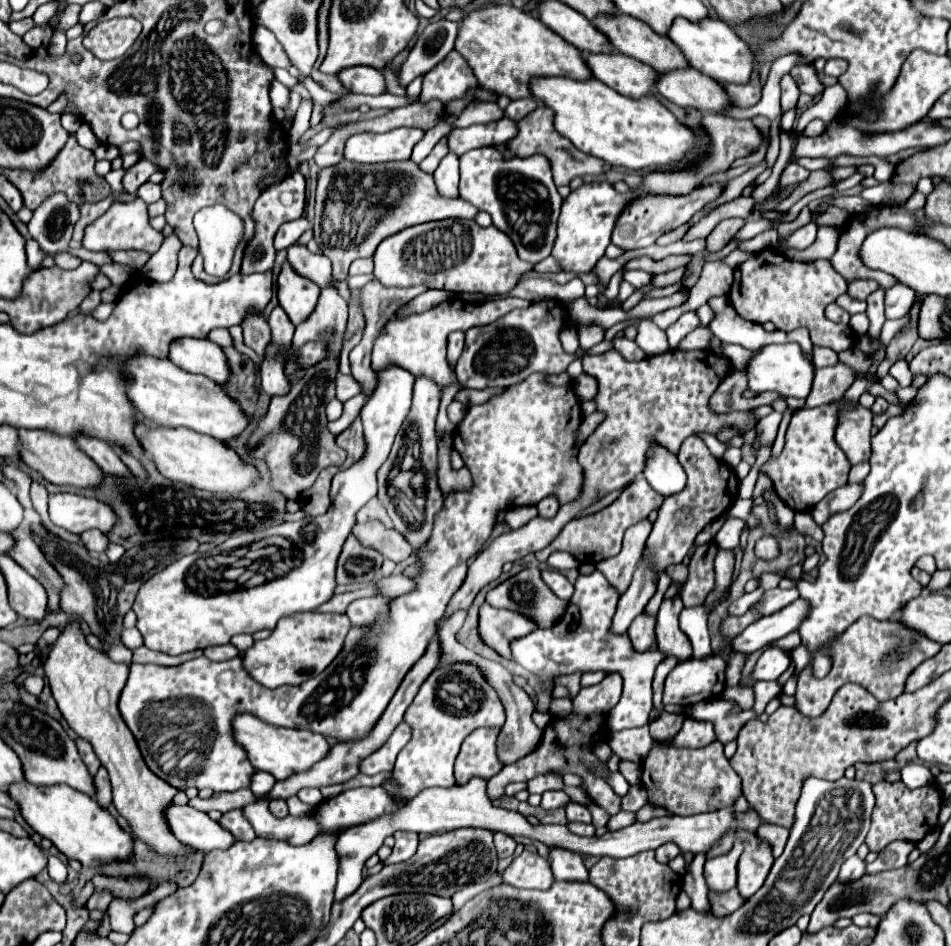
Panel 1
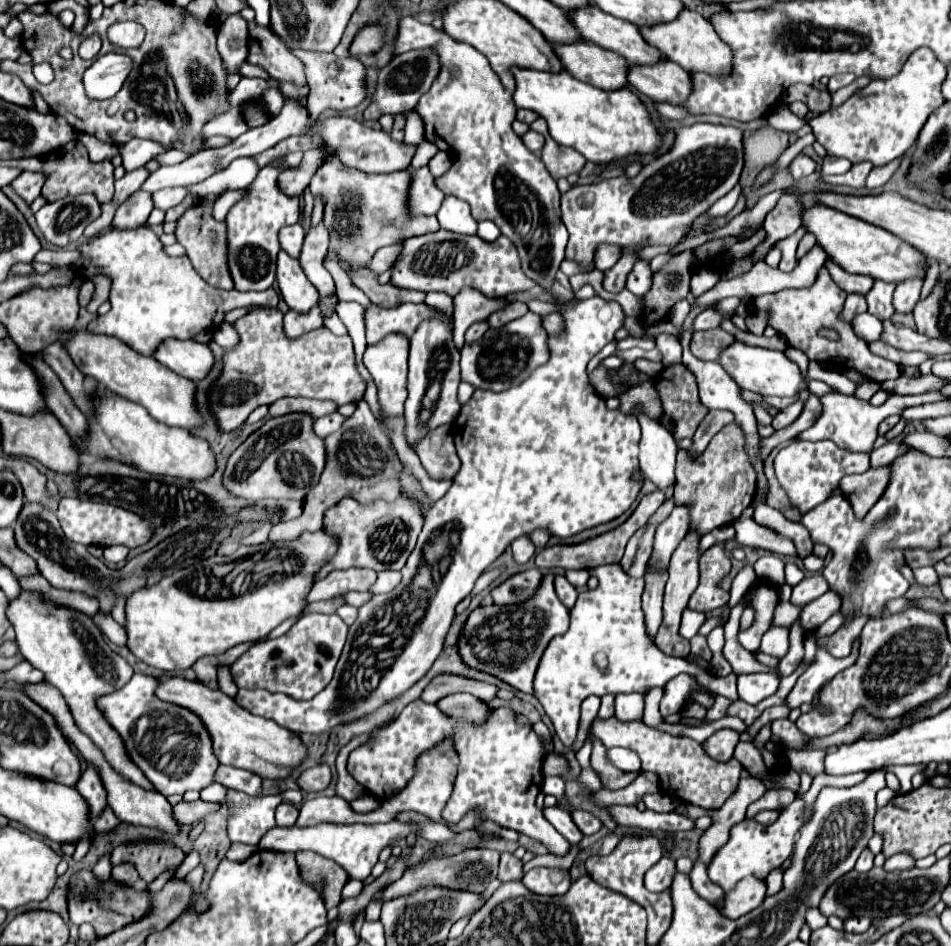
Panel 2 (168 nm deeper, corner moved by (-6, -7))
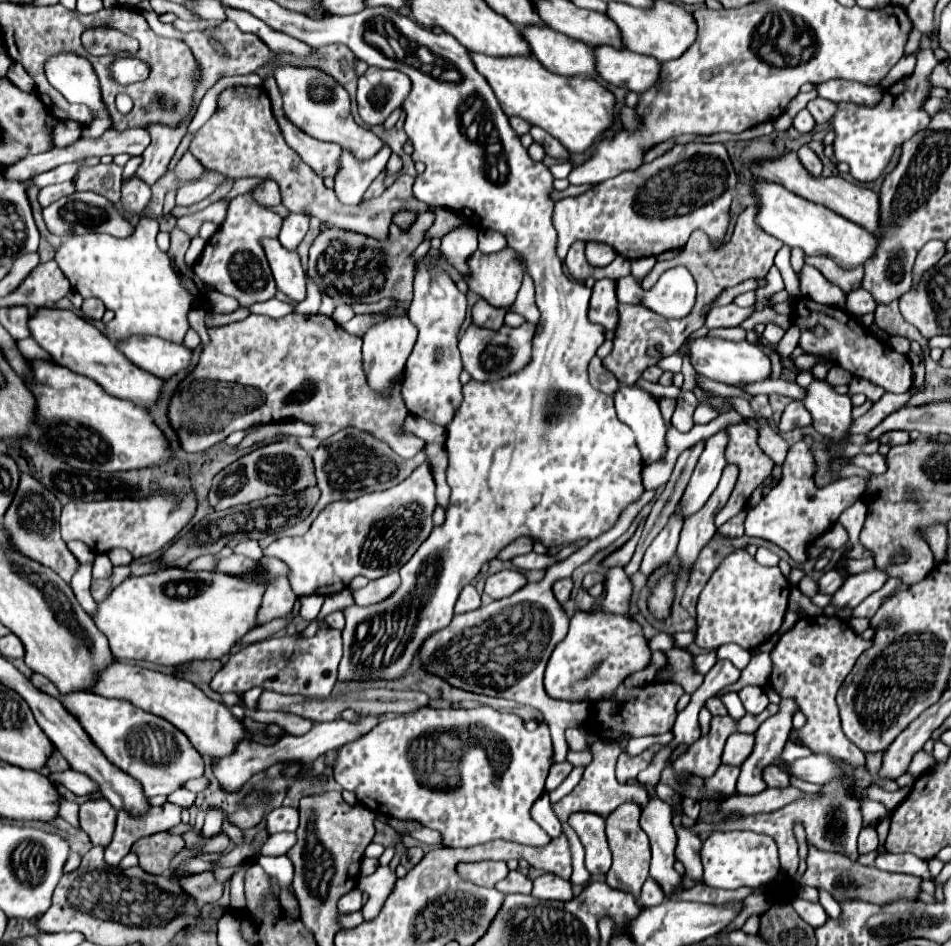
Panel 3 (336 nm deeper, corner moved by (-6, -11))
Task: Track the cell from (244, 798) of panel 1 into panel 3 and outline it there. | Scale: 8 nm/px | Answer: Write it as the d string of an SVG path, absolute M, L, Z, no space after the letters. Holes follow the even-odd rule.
M165 803L161 807L151 807L147 813L131 815L127 811L117 813L117 829L113 835L111 845L105 849L105 859L113 867L131 851L131 845L145 837L159 831L169 831L181 823L181 807L173 803Z

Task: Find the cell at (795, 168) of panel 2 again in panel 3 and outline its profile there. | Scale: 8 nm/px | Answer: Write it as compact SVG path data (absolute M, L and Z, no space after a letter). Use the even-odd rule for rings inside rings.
M803 145L803 147L797 151L797 155L799 155L801 163L805 165L805 169L809 169L809 171L811 171L811 175L815 175L815 177L819 177L819 175L821 175L823 163L821 163L821 159L817 157L817 153L815 153L811 147Z

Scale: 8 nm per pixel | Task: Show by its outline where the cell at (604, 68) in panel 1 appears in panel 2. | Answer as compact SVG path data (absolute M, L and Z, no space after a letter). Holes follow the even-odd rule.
M595 43L555 45L555 51L563 61L567 73L583 83L601 87L603 91L629 87L627 71L631 65L617 53L601 49Z

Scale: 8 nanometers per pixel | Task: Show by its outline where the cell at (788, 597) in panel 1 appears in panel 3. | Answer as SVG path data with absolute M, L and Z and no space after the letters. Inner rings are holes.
M835 569L827 571L827 573L819 579L821 593L829 593L829 595L833 595L843 583L845 583L845 577L843 577L839 571L835 571Z

